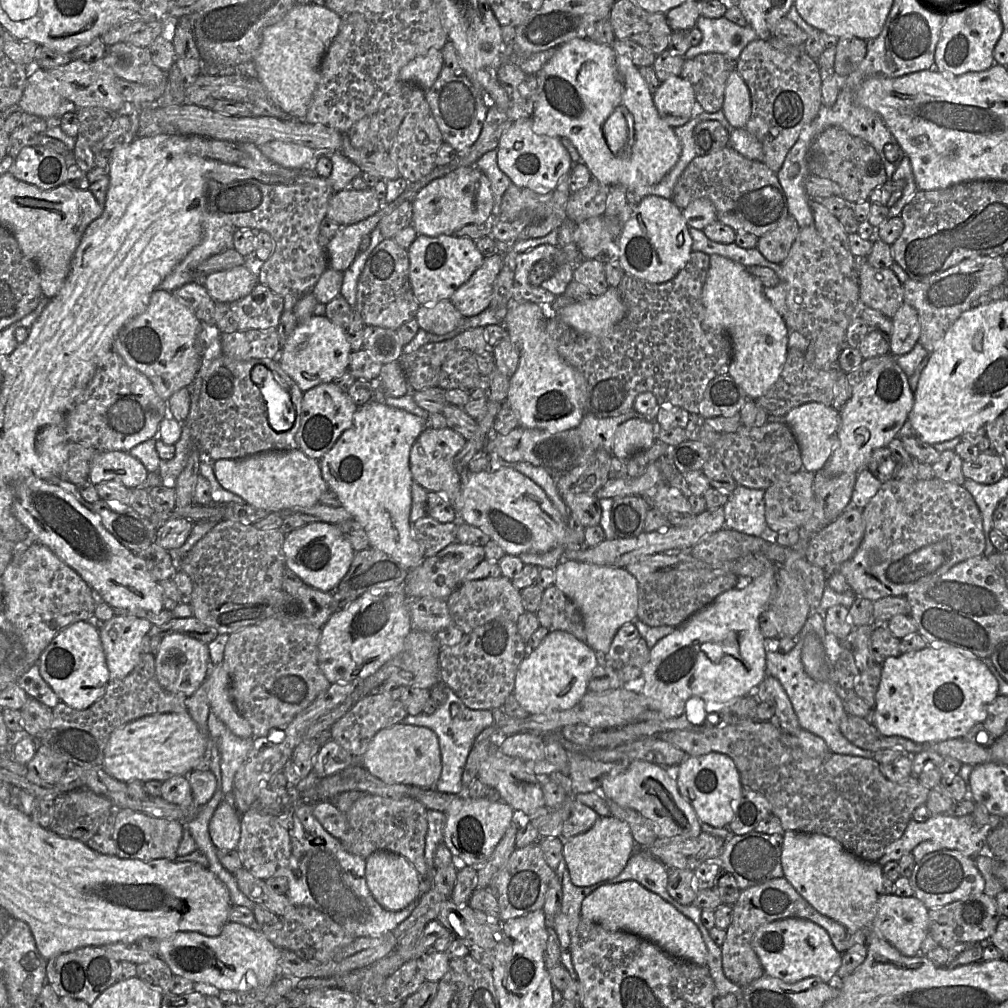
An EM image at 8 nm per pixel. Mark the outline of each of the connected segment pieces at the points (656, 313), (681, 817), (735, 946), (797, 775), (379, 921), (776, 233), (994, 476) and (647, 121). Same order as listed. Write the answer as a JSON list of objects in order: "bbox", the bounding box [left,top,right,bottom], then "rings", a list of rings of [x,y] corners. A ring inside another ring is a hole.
[{"bbox":[547,251,733,418],"rings":[[[692,251],[684,268],[665,283],[654,284],[625,273],[616,289],[625,304],[626,314],[619,323],[602,330],[602,333],[580,333],[567,325],[557,312],[555,317],[547,320],[549,347],[586,380],[584,415],[608,418],[625,414],[634,409],[635,398],[643,392],[654,394],[659,406],[672,405],[689,413],[699,413],[708,384],[715,377],[728,374],[733,356],[732,344],[727,336],[711,333],[702,326],[704,307],[701,297],[709,267],[708,254]]]},{"bbox":[600,761,702,839],"rings":[[[634,761],[622,773],[605,777],[600,794],[621,807],[639,812],[651,821],[658,839],[696,838],[702,832],[700,820],[692,806],[681,796],[671,770],[646,761]]]},{"bbox":[721,877,847,988],"rings":[[[785,877],[774,878],[741,890],[739,899],[732,906],[732,910],[732,921],[726,929],[726,938],[721,946],[722,966],[725,976],[742,988],[761,976],[765,976],[763,966],[752,947],[752,938],[759,927],[770,922],[785,918],[811,920],[828,932],[836,950],[841,954],[847,950],[845,947],[847,929],[839,922],[818,912],[795,890]]]},{"bbox":[740,749,930,862],"rings":[[[799,749],[789,750],[789,756],[785,763],[771,768],[761,773],[753,775],[740,775],[744,788],[749,788],[754,792],[763,795],[771,805],[771,812],[778,817],[785,831],[796,831],[801,833],[818,833],[829,836],[838,841],[847,851],[858,858],[868,862],[878,862],[883,856],[886,848],[904,833],[909,821],[912,819],[914,810],[926,803],[930,789],[924,787],[916,777],[909,777],[901,782],[893,782],[887,779],[881,772],[880,764],[872,758],[864,758],[852,755],[829,753],[824,757],[811,757]]]},{"bbox":[282,783,418,937],"rings":[[[287,783],[286,789],[290,795],[290,809],[293,812],[293,828],[289,830],[291,838],[291,856],[287,867],[282,869],[282,876],[288,881],[287,897],[293,906],[314,908],[341,925],[348,933],[356,937],[380,937],[392,932],[404,921],[417,906],[418,900],[412,902],[400,911],[384,909],[371,894],[366,883],[366,860],[345,850],[340,839],[334,837],[313,815],[314,804],[307,803],[301,798],[297,786]]]},{"bbox":[756,215,800,264],"rings":[[[788,215],[775,229],[758,238],[756,248],[768,261],[780,264],[786,259],[800,229],[795,218]]]},{"bbox":[962,450,1006,485],"rings":[[[990,450],[980,452],[975,459],[965,460],[962,463],[962,471],[966,479],[987,485],[1003,478],[1006,469],[1003,460]]]},{"bbox":[530,38,681,201],"rings":[[[573,38],[553,49],[553,56],[536,74],[538,101],[530,117],[534,131],[570,139],[592,177],[609,186],[623,185],[628,191],[628,201],[630,191],[659,183],[678,162],[681,143],[674,129],[659,116],[653,93],[638,67],[628,58],[618,55],[611,45],[597,44],[587,38]],[[612,114],[629,117],[629,138],[623,153],[613,153],[606,140],[604,125]]]}]

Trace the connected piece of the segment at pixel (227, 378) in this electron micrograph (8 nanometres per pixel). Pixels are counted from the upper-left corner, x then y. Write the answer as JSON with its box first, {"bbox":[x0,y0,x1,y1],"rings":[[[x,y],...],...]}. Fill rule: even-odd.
{"bbox":[199,355,303,461],"rings":[[[221,355],[211,363],[203,378],[199,399],[199,448],[213,461],[243,459],[263,452],[299,449],[295,436],[301,423],[302,401],[303,391],[282,369],[277,359],[234,360]],[[256,364],[274,371],[287,385],[296,411],[291,428],[272,429],[270,426],[265,400],[251,379],[251,371]]]}

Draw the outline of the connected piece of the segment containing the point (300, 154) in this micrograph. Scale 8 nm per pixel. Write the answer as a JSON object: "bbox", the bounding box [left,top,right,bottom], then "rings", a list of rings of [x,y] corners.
{"bbox":[259,140,318,172],"rings":[[[281,140],[264,143],[259,149],[271,161],[293,170],[314,172],[318,159],[316,150]]]}

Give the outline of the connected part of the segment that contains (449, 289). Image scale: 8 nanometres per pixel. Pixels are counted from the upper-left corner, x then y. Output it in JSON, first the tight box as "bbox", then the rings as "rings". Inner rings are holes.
{"bbox":[407,234,484,305],"rings":[[[418,234],[407,250],[409,254],[409,280],[414,297],[420,305],[448,300],[482,265],[484,255],[475,246],[474,240],[455,235],[430,237]]]}

